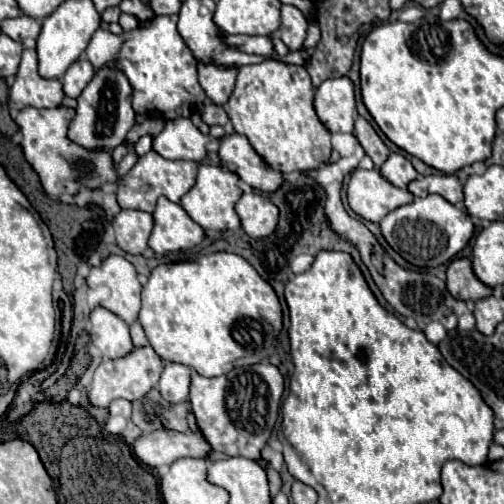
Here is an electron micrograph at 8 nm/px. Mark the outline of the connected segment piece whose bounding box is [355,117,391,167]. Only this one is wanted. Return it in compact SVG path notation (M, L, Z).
M357 117L357 121L355 121L355 137L361 143L361 147L365 149L365 153L373 159L375 167L381 167L391 151L389 151L389 147L383 143L383 139L377 135L377 131L371 127L371 123L367 119Z

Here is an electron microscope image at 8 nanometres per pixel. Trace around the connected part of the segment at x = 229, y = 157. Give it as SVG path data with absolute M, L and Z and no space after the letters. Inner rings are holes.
M233 133L233 135L221 139L219 157L221 157L223 167L237 173L253 189L259 189L263 193L271 193L283 185L283 173L271 169L255 153L251 143L239 133Z

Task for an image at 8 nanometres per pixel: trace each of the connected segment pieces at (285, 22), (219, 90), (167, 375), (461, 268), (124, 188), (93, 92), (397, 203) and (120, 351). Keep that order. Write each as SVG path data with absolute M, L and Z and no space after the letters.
M283 5L281 7L281 29L277 31L279 39L291 51L297 51L297 49L303 47L305 33L307 33L307 19L305 19L305 15L293 5Z
M199 63L199 83L215 105L225 105L235 87L237 69Z
M165 363L165 369L159 379L159 393L169 403L187 403L189 401L189 367L181 363Z
M453 259L447 269L447 287L455 299L479 301L493 293L491 287L481 283L473 273L471 259Z
M151 149L121 179L119 191L117 191L117 201L119 201L121 209L141 209L141 211L149 211L149 213L155 209L155 203L161 195L165 195L173 203L179 203L179 199L195 185L197 167L199 165L195 161L169 161L169 159L163 159L157 151Z
M115 61L103 65L101 69L95 71L95 77L83 89L83 93L79 95L77 101L79 101L77 115L71 121L69 139L73 139L75 143L79 143L83 147L115 149L119 143L123 143L125 135L135 125L135 111L131 107L131 85L129 85L129 79L125 77L125 73L121 69L117 69Z
M355 169L347 187L347 199L357 215L379 223L393 209L411 203L413 195L407 189L391 185L375 169Z
M97 307L91 313L91 323L93 323L91 343L101 351L103 357L117 359L133 351L129 325L123 319L119 319L115 313L107 311L105 307Z

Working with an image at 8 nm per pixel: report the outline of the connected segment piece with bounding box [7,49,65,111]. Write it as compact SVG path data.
M23 49L19 73L9 89L9 109L21 111L23 107L57 107L65 93L59 79L43 79L37 73L35 49Z

